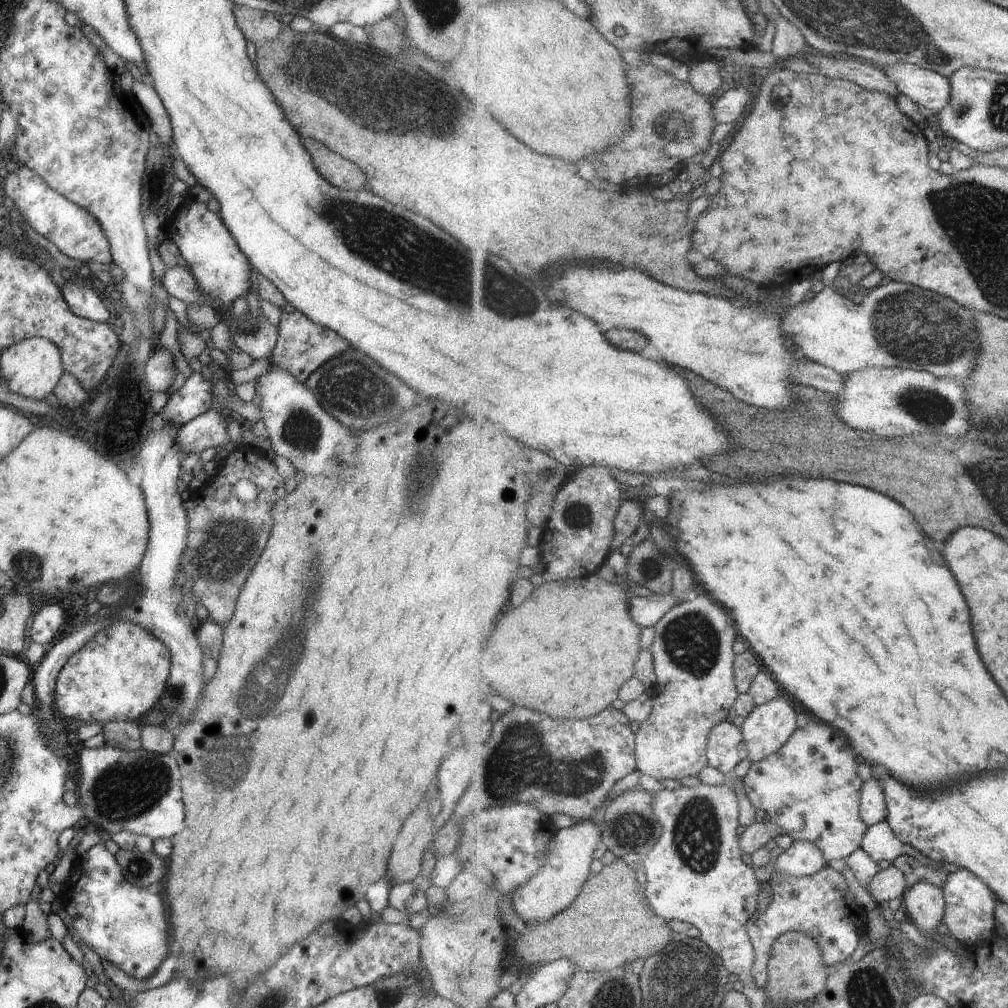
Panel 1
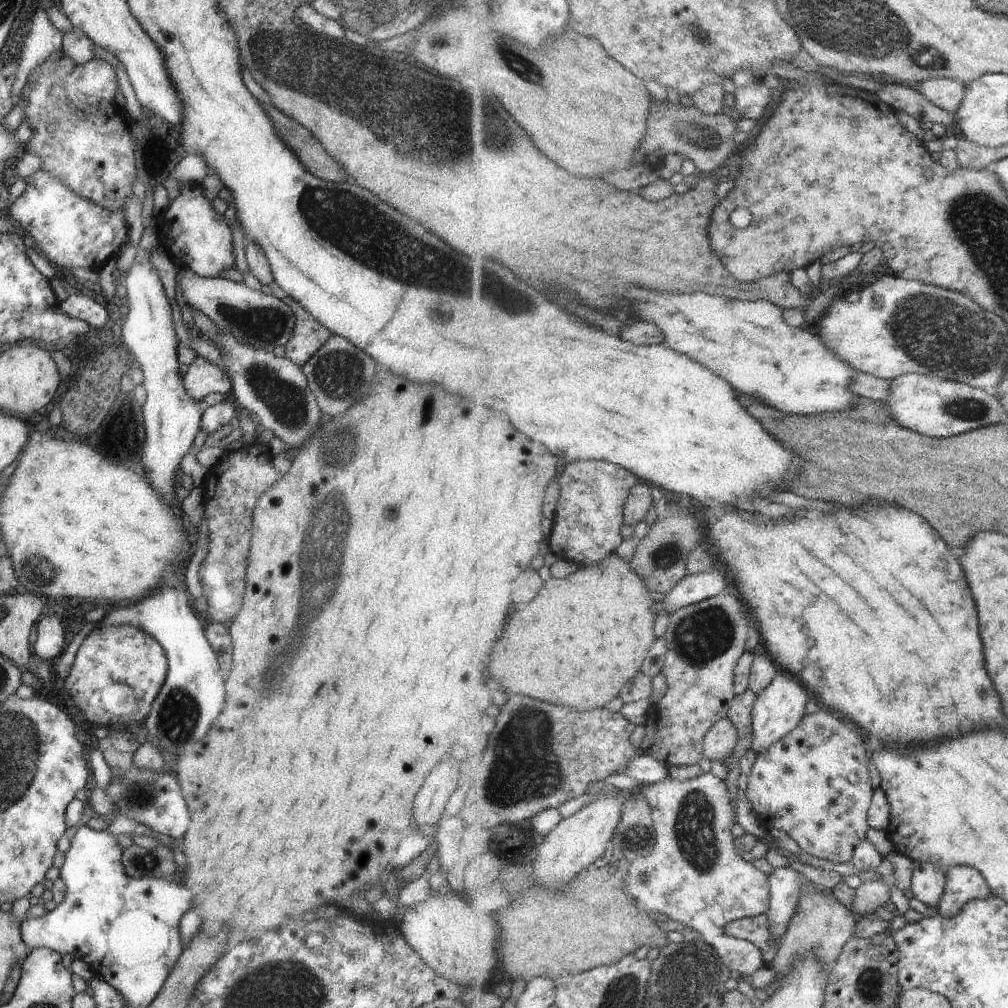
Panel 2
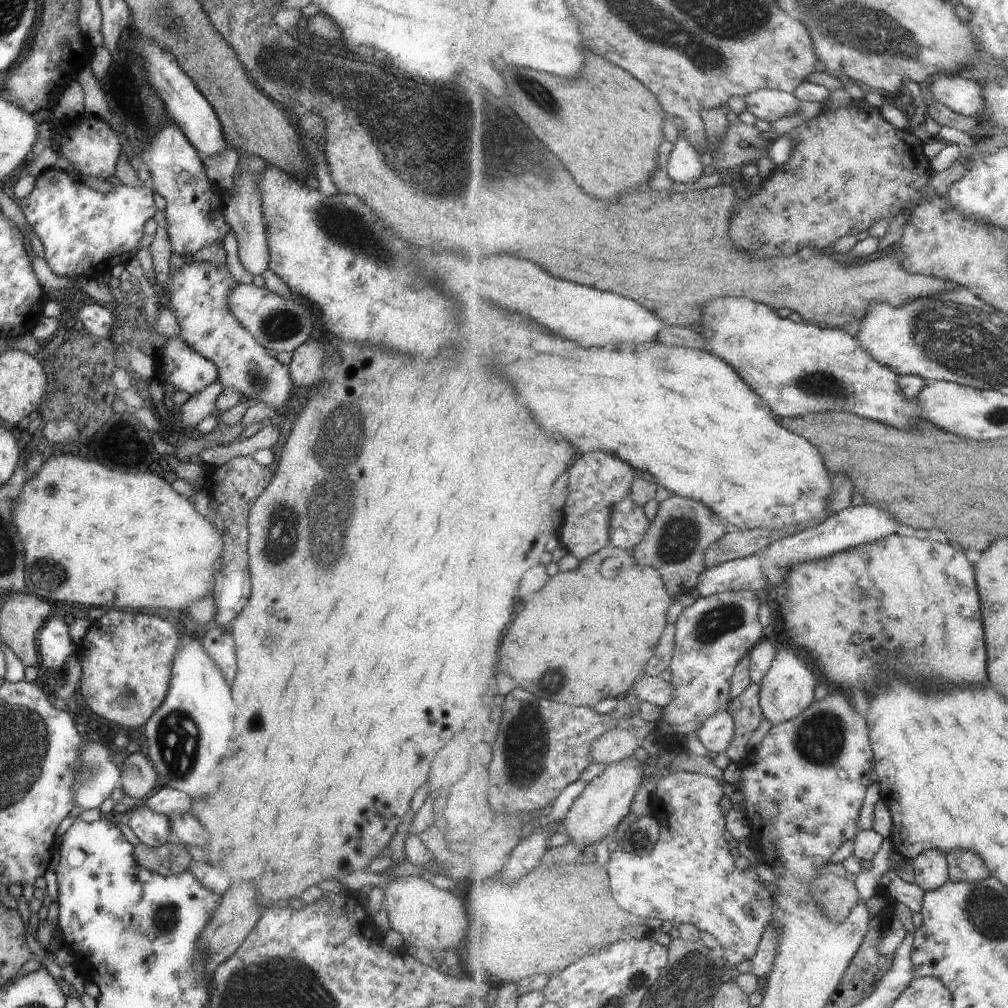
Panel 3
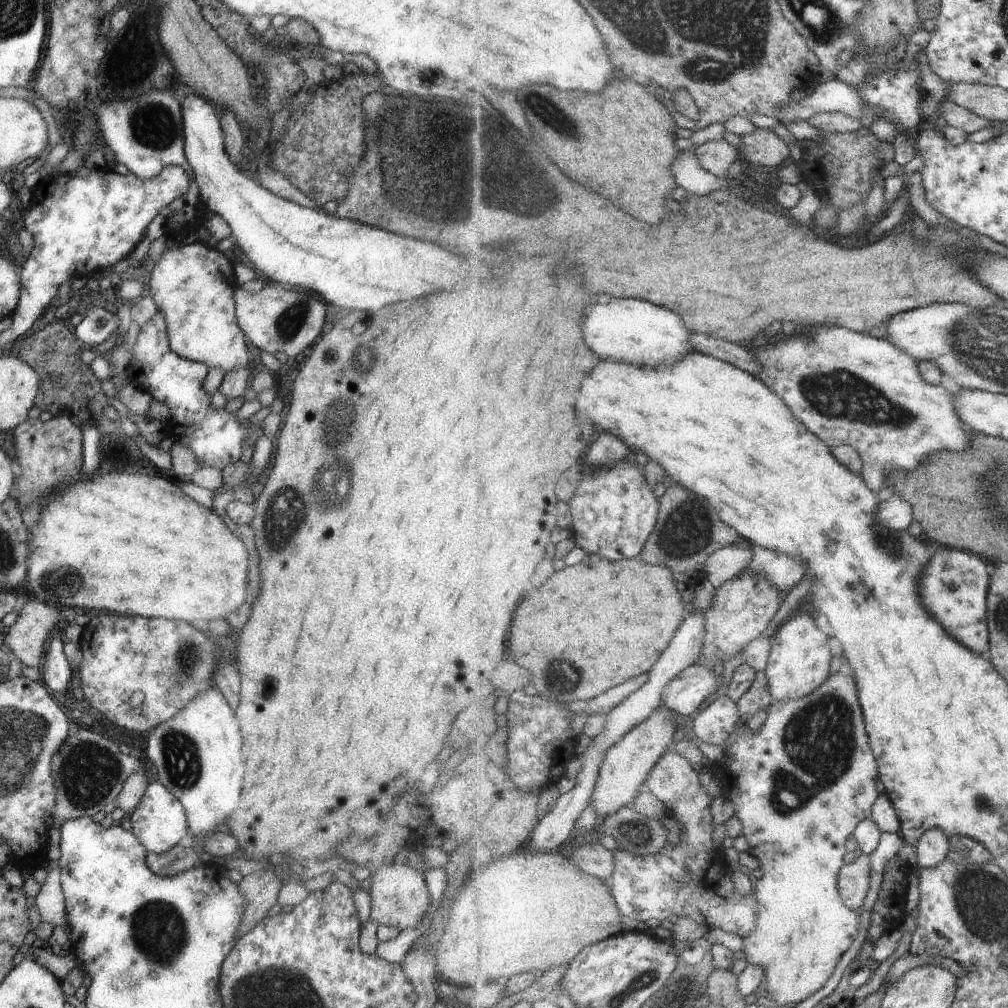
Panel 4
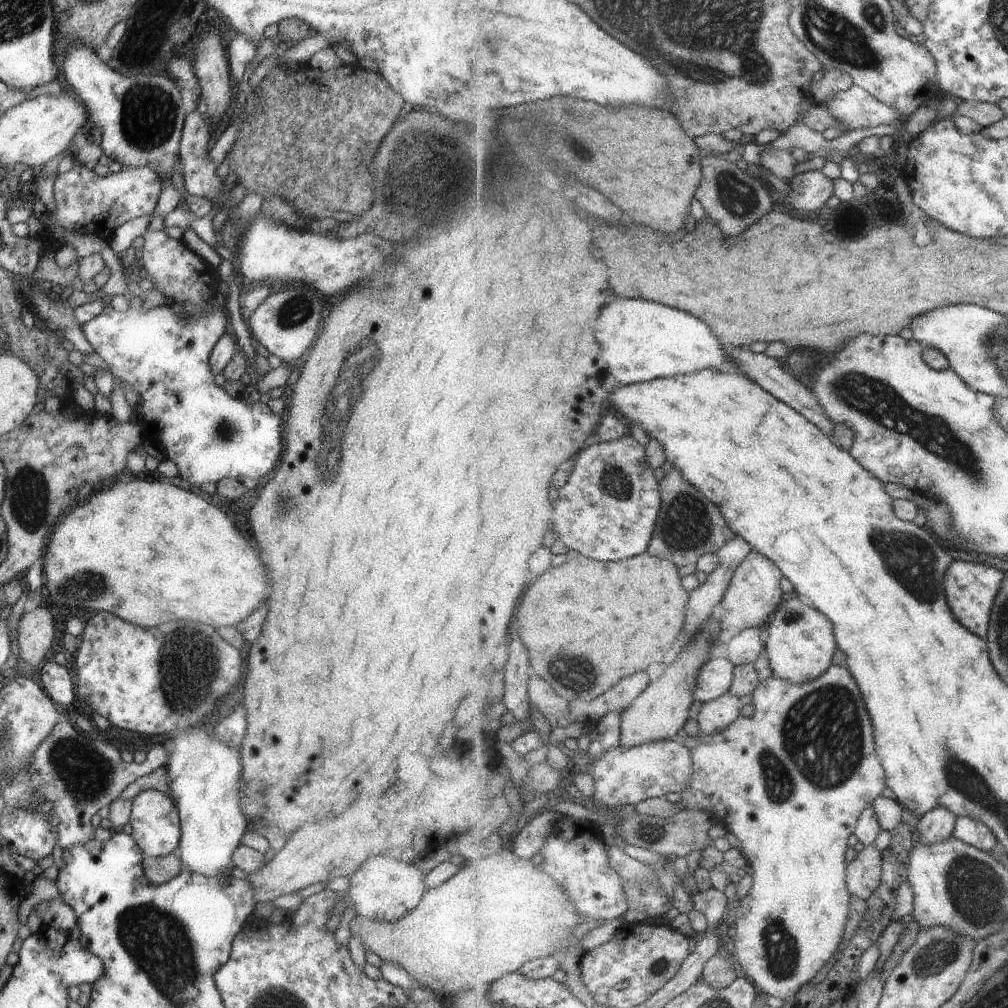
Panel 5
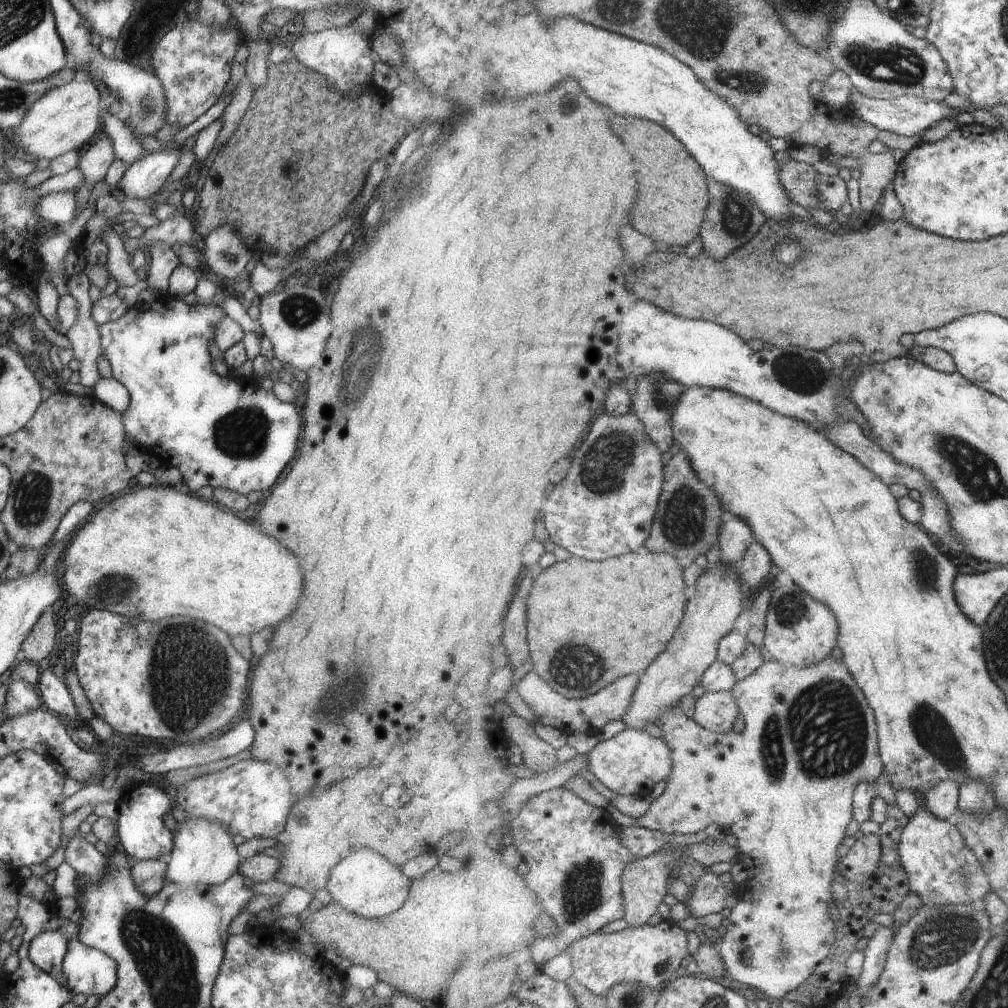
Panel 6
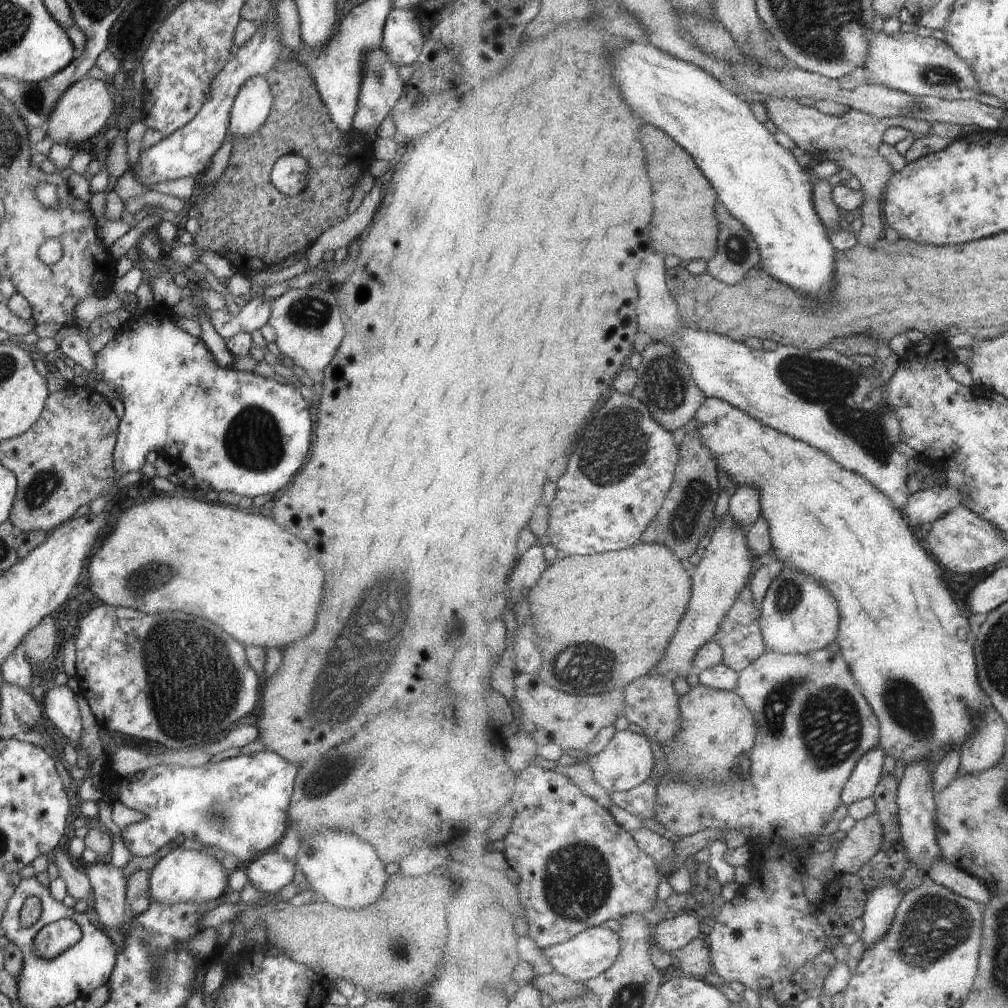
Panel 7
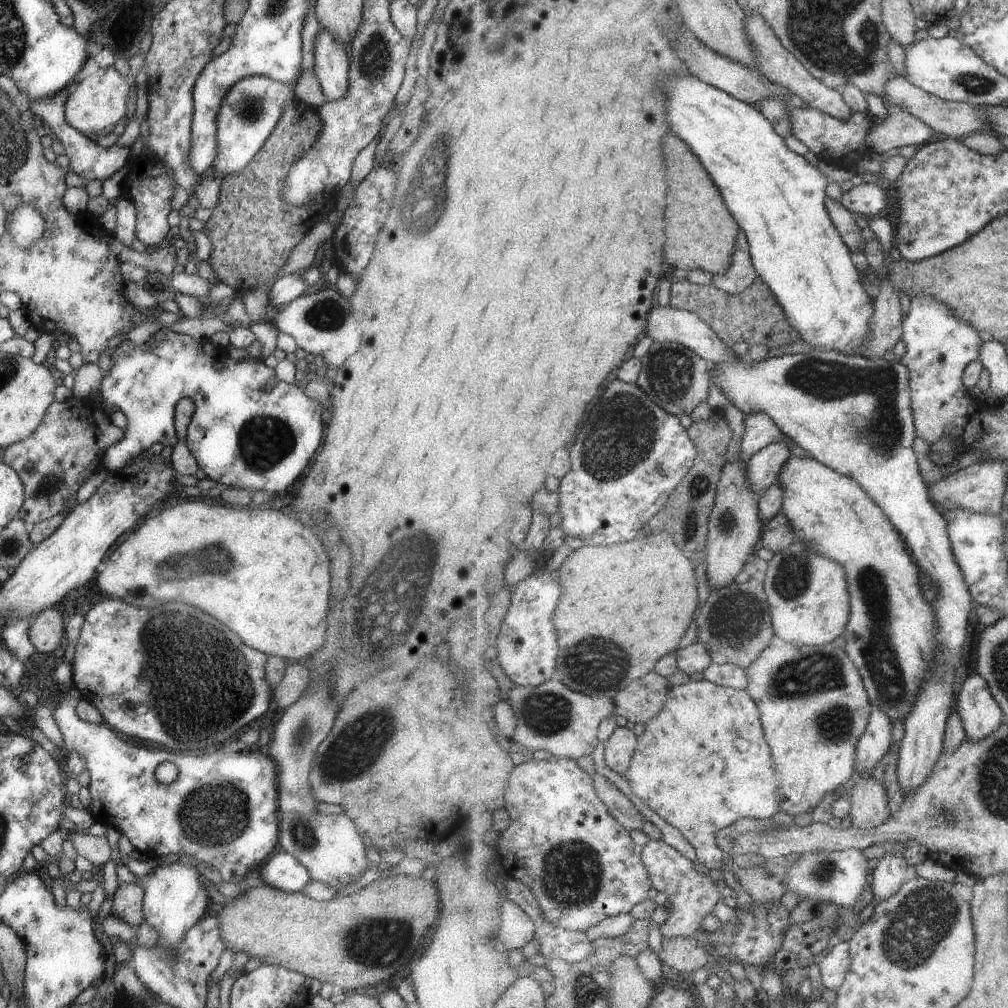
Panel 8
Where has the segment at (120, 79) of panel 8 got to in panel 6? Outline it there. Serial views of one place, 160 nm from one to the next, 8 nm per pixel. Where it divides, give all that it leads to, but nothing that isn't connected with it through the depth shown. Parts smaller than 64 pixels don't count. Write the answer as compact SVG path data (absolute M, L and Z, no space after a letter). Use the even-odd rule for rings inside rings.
M71 79L42 94L8 133L18 155L31 154L35 158L51 160L64 152L76 150L85 141L90 142L101 129L101 112L97 110L100 96L89 79Z

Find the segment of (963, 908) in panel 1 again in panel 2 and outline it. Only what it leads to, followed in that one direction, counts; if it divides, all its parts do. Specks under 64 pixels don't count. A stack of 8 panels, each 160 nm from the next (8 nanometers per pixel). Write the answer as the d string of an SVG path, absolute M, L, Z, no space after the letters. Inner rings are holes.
M955 865L949 868L946 892L937 907L940 915L948 919L958 915L972 900L984 901L992 896L992 890L976 868Z

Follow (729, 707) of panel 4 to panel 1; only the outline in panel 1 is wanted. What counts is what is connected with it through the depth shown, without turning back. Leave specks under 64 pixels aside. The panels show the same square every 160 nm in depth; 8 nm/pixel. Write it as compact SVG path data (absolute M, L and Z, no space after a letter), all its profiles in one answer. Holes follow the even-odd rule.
M731 721L720 722L711 732L707 749L708 764L725 776L732 775L744 757L744 734Z

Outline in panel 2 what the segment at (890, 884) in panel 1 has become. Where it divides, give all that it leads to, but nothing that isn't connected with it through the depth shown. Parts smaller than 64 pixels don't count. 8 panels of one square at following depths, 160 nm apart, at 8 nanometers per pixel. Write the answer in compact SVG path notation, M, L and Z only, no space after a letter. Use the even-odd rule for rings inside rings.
M881 877L876 880L863 881L855 888L855 895L852 898L853 920L857 920L864 914L873 914L877 908L885 907L890 903L891 890L888 883L895 884L893 877Z

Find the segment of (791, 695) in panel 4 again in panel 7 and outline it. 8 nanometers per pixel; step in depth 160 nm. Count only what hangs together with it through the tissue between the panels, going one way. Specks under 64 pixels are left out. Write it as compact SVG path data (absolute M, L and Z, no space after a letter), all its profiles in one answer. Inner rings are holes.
M784 568L768 588L760 608L760 625L765 644L786 655L804 655L827 648L839 636L839 606L837 600L805 574Z

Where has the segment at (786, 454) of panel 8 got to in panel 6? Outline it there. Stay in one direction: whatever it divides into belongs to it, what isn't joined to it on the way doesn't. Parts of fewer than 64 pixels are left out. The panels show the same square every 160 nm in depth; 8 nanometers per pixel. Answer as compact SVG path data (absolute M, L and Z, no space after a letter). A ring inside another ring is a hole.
M730 516L723 524L718 548L720 549L720 564L733 565L742 560L745 553L754 543L755 535L750 526L739 516Z

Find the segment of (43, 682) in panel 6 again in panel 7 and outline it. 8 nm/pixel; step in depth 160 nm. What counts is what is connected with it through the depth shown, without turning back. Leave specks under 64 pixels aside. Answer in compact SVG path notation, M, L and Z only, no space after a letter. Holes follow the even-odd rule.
M54 685L46 692L41 703L46 720L73 745L78 744L81 734L81 716L75 696L66 685Z

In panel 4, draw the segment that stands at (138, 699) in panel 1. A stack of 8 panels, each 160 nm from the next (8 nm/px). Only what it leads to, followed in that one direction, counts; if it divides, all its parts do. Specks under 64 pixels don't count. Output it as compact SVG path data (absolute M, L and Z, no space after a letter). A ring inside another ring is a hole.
M95 614L82 626L78 647L83 652L79 680L85 700L113 724L143 732L181 710L197 692L212 684L218 648L200 626L161 617L141 618ZM133 692L143 694L137 708L129 707Z

